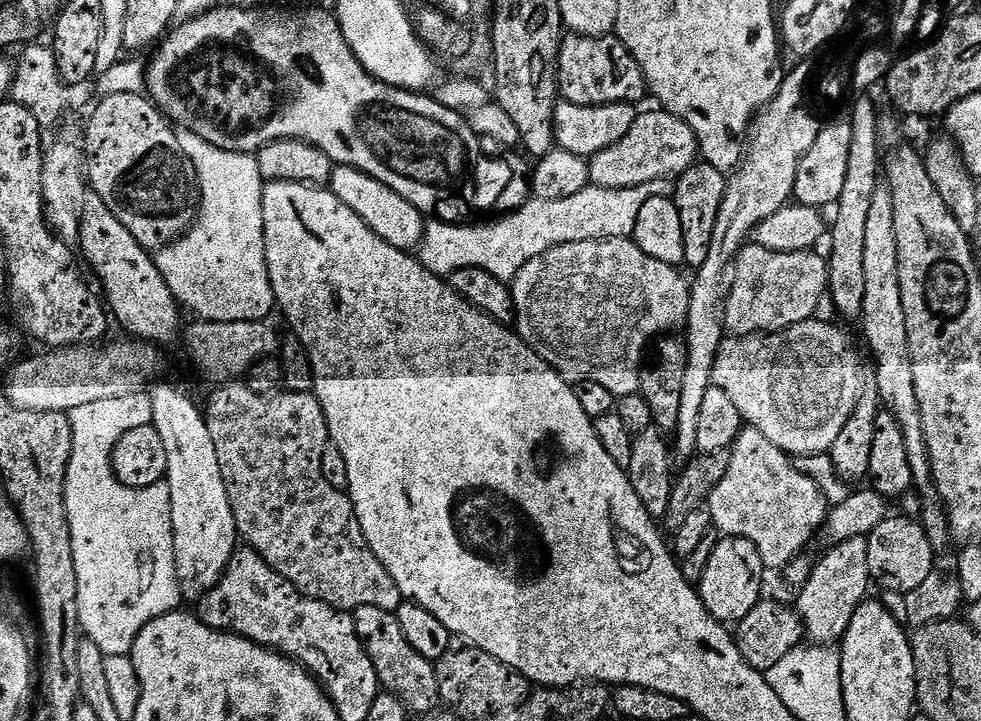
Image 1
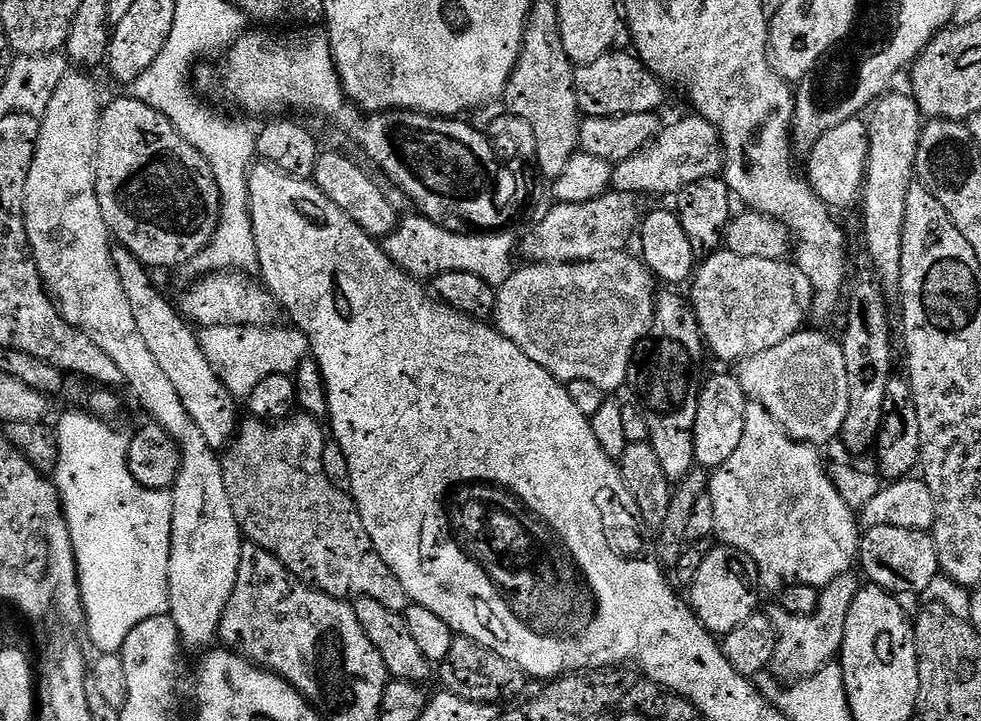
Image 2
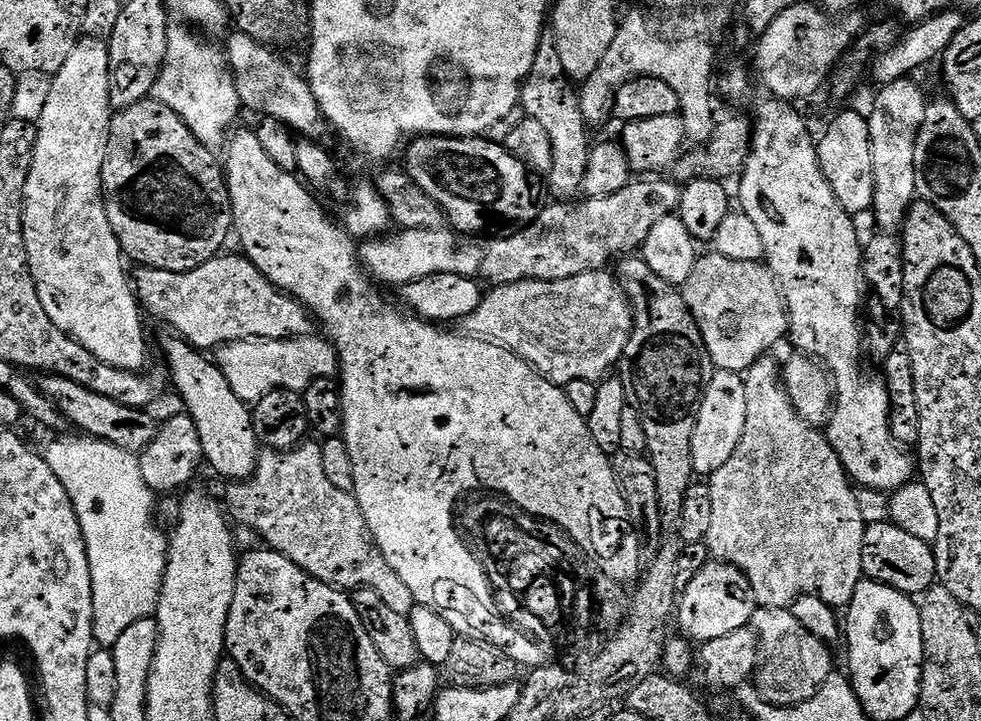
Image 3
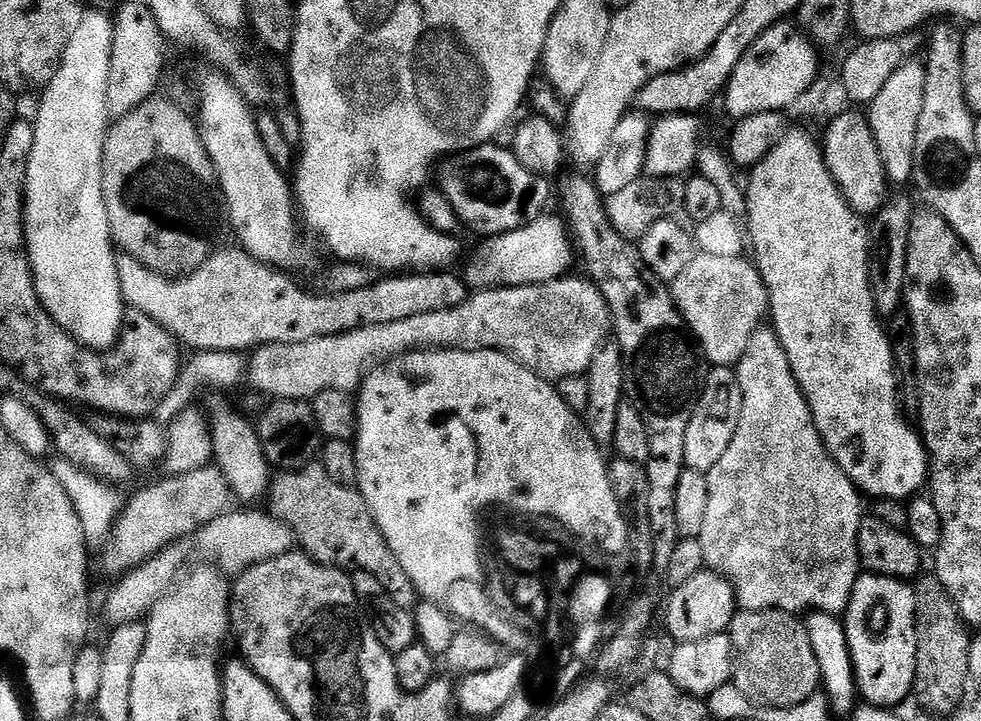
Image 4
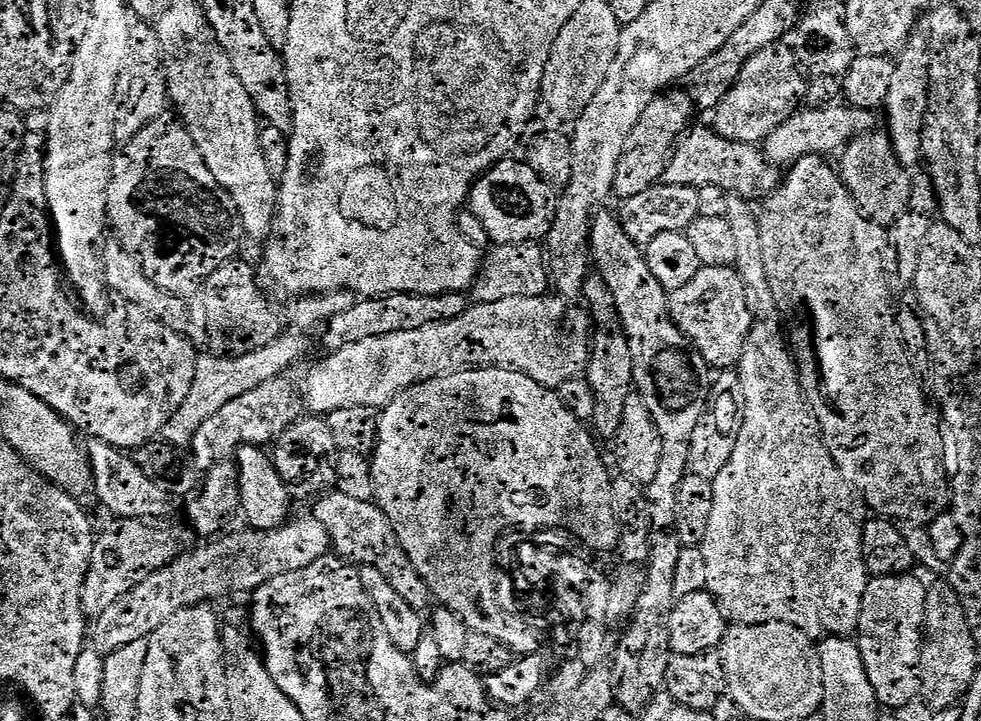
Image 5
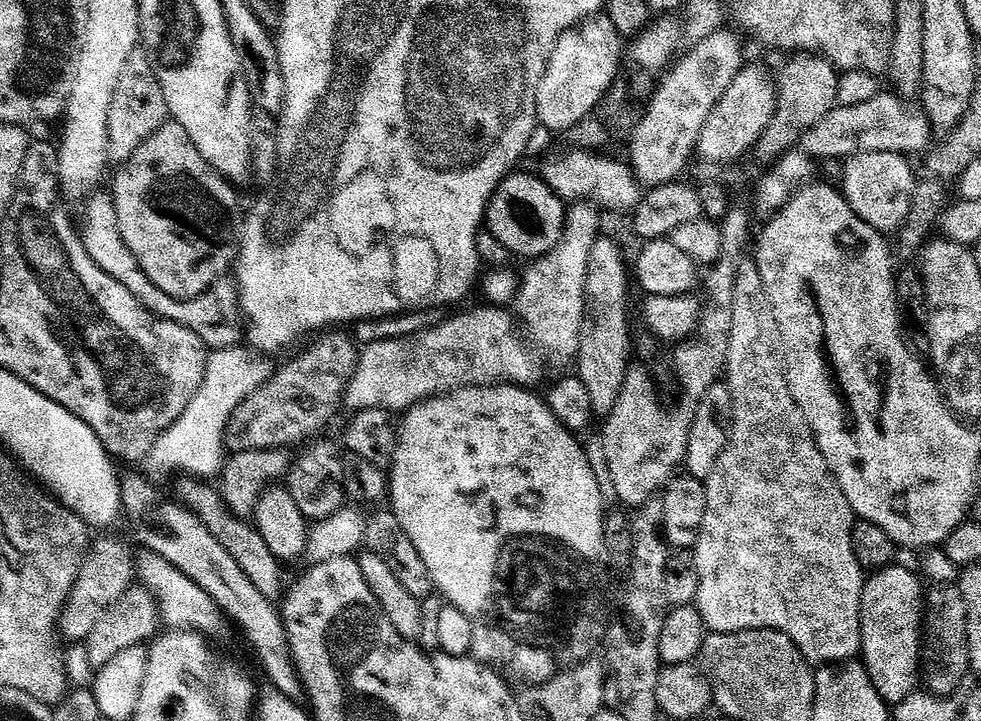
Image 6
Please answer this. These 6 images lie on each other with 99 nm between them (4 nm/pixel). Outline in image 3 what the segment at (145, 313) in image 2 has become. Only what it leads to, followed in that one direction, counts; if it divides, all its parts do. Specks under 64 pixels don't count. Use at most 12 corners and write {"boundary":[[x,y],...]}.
{"boundary":[[168,334],[164,360],[206,464],[249,480],[252,408],[201,349]]}

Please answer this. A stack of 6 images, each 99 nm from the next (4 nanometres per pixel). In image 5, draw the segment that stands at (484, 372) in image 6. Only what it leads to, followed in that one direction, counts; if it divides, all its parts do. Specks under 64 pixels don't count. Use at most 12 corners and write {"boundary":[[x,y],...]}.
{"boundary":[[556,294],[329,351],[304,407],[382,410],[410,386],[513,368],[557,389],[594,325]]}

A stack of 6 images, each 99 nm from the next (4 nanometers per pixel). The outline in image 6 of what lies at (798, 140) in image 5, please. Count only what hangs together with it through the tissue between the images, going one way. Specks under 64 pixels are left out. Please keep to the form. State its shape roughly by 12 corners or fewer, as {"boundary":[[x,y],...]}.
{"boundary":[[881,90],[837,106],[800,139],[816,162],[927,153],[923,111]]}

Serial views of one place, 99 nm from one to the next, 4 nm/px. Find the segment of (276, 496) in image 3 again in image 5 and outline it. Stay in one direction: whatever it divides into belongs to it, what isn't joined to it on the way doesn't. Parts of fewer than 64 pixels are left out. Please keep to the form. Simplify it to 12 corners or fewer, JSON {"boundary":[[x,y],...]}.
{"boundary":[[329,490],[310,512],[331,551],[424,614],[434,597],[379,504]]}

